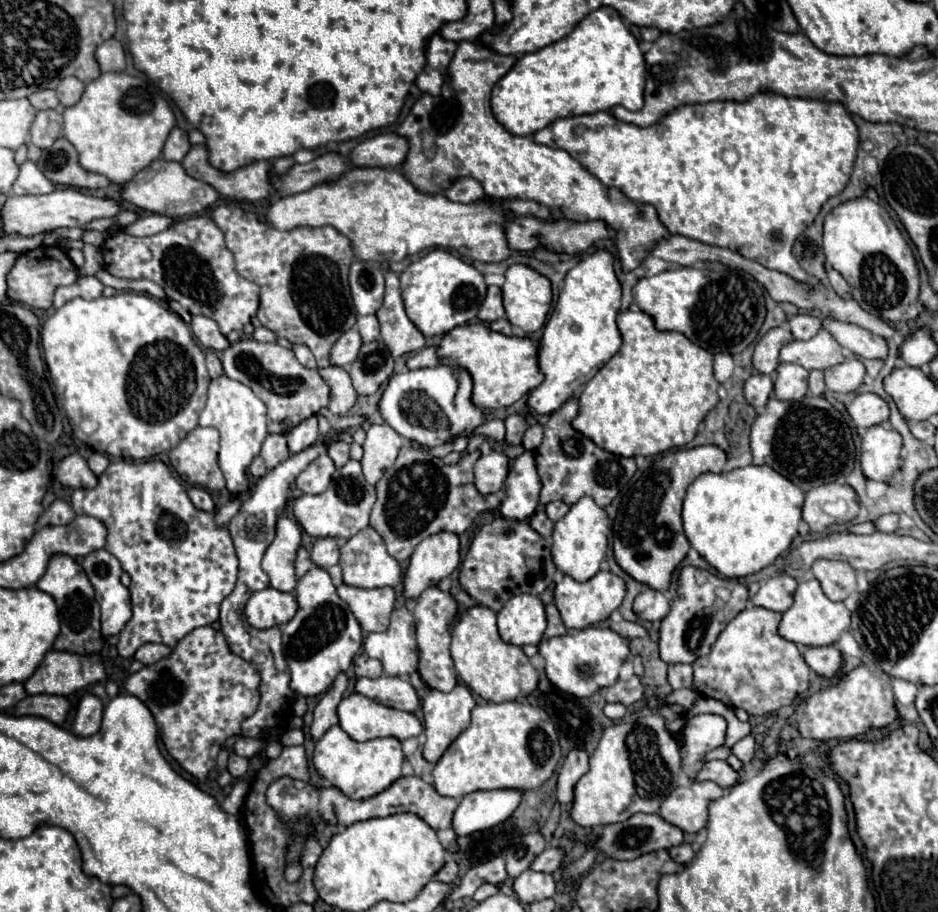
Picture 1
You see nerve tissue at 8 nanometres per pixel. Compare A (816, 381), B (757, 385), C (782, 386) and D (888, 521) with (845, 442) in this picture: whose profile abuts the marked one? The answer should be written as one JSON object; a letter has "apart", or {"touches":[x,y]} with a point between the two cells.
{"A":{"touches":[815,395]},"B":{"touches":[766,403]},"C":{"touches":[789,399]},"D":"apart"}

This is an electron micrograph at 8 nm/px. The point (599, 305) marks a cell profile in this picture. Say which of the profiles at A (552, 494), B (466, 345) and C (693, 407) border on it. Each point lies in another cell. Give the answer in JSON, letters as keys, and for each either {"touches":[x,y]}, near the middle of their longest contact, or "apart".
{"A":{"touches":[562,404]},"B":{"touches":[539,370]},"C":{"touches":[611,357]}}

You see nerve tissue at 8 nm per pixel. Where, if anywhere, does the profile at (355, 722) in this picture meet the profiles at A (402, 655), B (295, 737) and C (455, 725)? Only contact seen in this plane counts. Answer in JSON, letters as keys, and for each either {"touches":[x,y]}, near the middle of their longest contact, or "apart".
{"A":"apart","B":"apart","C":{"touches":[423,724]}}

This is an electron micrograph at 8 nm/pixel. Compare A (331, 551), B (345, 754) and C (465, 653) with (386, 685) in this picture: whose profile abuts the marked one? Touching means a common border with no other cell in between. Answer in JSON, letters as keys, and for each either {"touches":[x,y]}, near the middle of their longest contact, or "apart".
{"A":"apart","B":"apart","C":"apart"}

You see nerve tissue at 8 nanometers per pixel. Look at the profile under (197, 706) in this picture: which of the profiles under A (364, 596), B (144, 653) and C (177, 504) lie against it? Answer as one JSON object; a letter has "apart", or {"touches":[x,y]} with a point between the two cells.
{"A":"apart","B":{"touches":[160,659]},"C":{"touches":[188,633]}}

